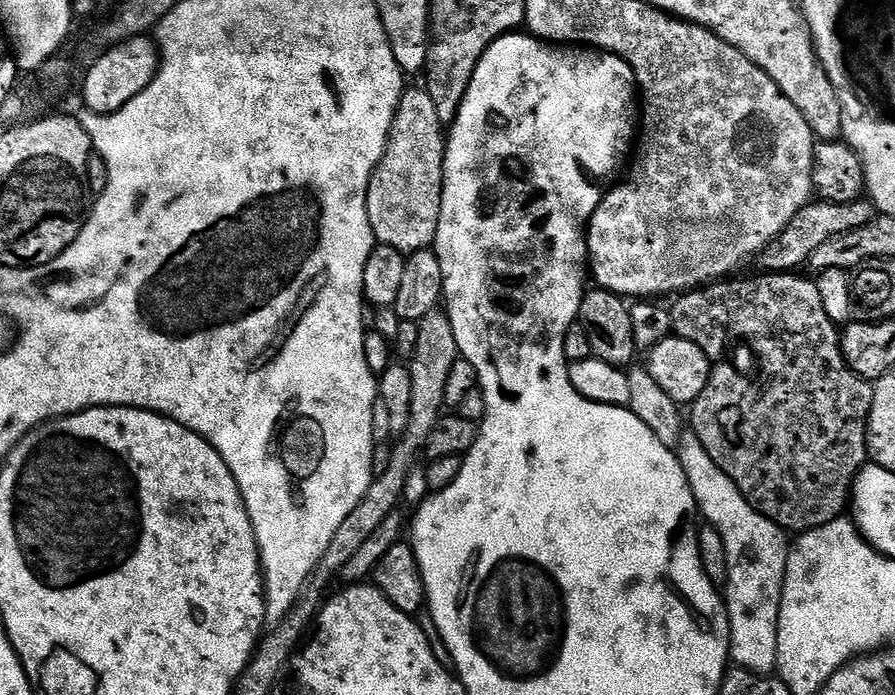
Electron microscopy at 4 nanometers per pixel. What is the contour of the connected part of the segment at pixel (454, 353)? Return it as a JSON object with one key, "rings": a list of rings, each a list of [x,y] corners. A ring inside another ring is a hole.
{"rings":[[[435,310],[419,321],[420,341],[417,342],[416,357],[409,361],[411,376],[411,408],[409,425],[402,435],[404,452],[412,452],[416,444],[424,444],[424,440],[434,430],[434,421],[440,419],[445,407],[444,391],[450,378],[450,370],[456,365],[460,356],[458,342],[454,342],[454,330],[443,311]]]}

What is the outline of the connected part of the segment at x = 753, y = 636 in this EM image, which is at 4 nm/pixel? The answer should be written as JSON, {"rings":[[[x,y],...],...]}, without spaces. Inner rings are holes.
{"rings":[[[695,433],[687,435],[676,445],[677,459],[687,476],[691,492],[695,496],[697,509],[716,528],[726,550],[728,578],[724,585],[725,608],[728,614],[728,625],[731,626],[729,636],[729,657],[743,671],[756,675],[771,675],[777,671],[778,620],[781,598],[788,569],[789,545],[786,546],[783,529],[772,520],[762,515],[738,488],[734,481],[706,454]]]}

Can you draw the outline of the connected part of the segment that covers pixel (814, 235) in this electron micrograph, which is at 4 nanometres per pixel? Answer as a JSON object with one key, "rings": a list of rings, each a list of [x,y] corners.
{"rings":[[[867,199],[851,200],[845,204],[833,204],[831,202],[810,202],[782,230],[777,240],[771,240],[764,251],[758,257],[765,273],[791,273],[799,269],[799,264],[804,264],[815,257],[823,244],[830,242],[836,236],[847,232],[853,232],[859,228],[866,228],[868,223],[874,219],[874,208]]]}

